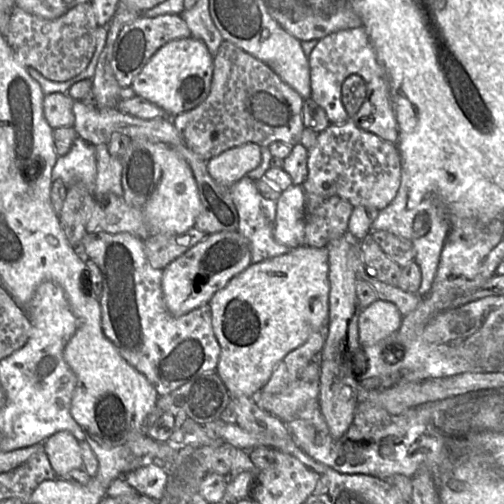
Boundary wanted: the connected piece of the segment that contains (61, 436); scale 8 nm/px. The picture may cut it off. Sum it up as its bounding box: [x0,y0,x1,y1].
[43,431,83,477]

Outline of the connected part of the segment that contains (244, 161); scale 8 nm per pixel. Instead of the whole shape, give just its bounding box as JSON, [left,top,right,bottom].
[207,143,261,188]

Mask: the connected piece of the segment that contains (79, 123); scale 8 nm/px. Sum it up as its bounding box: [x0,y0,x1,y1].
[73,101,185,146]

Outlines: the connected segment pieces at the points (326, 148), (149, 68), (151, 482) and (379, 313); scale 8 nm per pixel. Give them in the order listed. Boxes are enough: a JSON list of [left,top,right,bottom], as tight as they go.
[[301,124,402,211],[131,36,214,117],[123,461,167,501],[358,298,402,347]]

